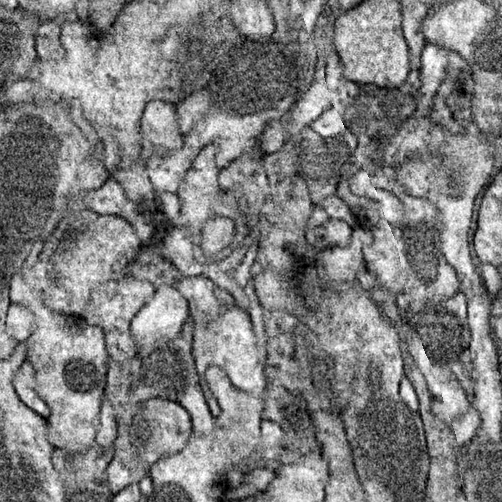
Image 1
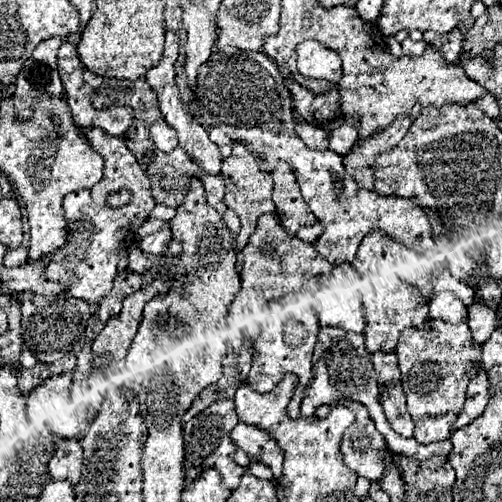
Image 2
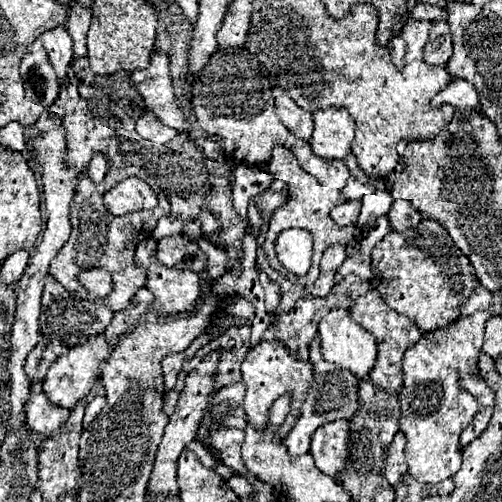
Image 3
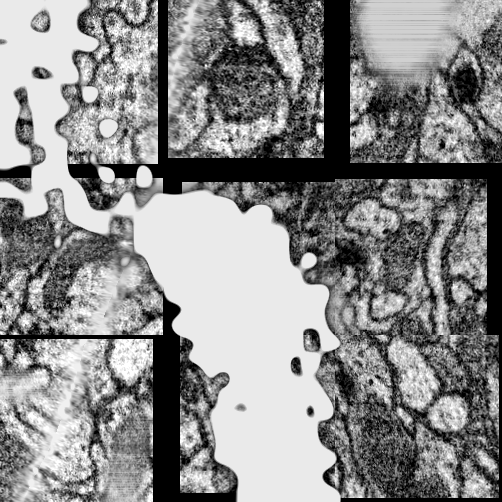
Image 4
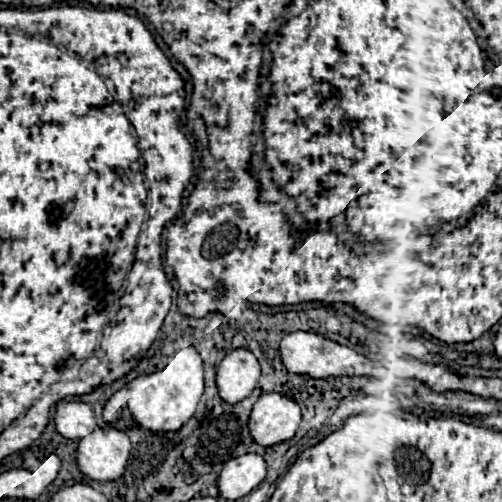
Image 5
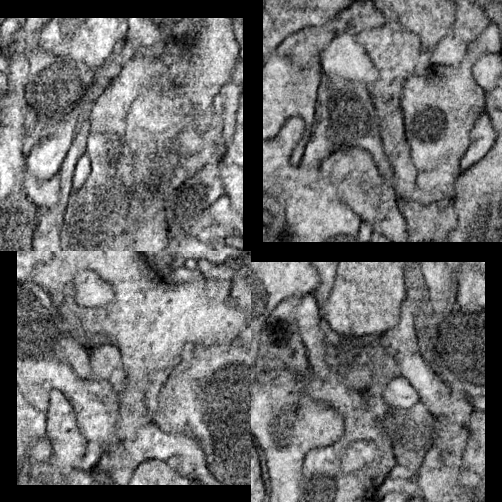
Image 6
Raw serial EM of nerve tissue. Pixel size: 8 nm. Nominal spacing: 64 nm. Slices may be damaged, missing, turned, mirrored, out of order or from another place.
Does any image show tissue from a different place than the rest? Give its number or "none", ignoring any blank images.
5

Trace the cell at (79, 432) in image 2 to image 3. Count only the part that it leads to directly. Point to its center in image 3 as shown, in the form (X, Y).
(40, 416)

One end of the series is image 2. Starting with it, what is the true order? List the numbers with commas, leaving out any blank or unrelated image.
2, 6, 1, 3, 4

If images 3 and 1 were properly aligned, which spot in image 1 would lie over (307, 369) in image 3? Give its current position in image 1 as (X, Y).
(196, 348)

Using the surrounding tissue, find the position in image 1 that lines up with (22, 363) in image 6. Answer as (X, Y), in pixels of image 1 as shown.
(242, 118)

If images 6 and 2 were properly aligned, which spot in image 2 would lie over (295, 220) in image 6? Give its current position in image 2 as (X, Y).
(292, 475)

